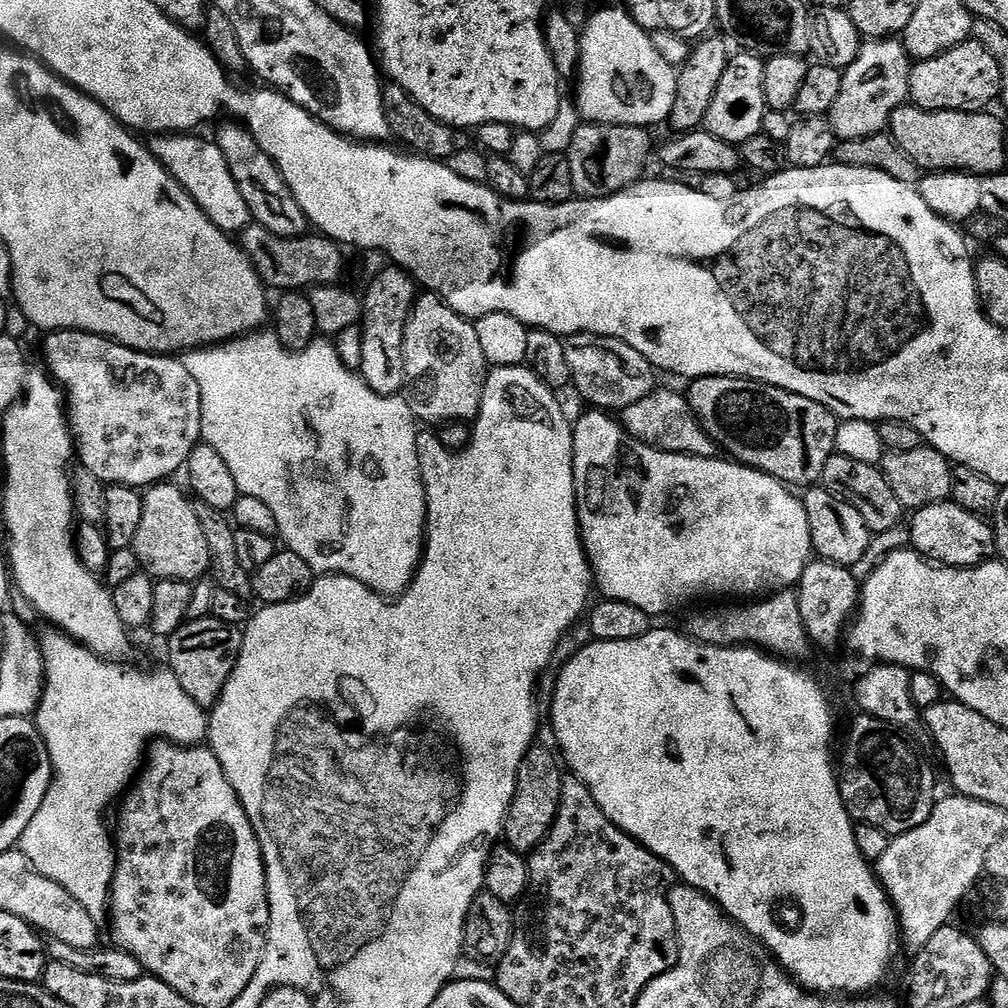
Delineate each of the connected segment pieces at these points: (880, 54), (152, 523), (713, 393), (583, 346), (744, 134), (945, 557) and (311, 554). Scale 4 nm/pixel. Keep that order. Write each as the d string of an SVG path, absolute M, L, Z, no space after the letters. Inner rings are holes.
M899 39L868 40L860 49L858 58L849 68L842 72L842 90L838 90L838 98L828 111L827 121L832 127L837 141L866 138L885 131L892 123L892 115L896 109L908 100L908 79L912 73L913 61Z
M176 482L153 484L143 493L142 522L132 548L140 559L141 569L156 580L195 582L209 575L212 566L210 546L196 513L196 504L187 491L184 493L172 483Z
M703 376L687 385L686 395L692 413L721 449L724 448L733 461L745 468L756 468L772 476L785 486L804 484L816 486L821 483L824 467L836 452L838 418L826 406L810 398L802 398L793 392L761 384L759 380L746 380L739 376Z
M573 336L568 344L568 361L572 371L572 384L586 399L589 405L600 410L623 410L629 408L634 402L646 398L657 387L653 369L650 367L648 359L638 350L634 350L628 344L614 343L608 336Z
M747 50L739 54L741 56L733 55L729 59L726 74L722 74L722 82L718 82L714 102L710 102L710 110L706 110L702 128L703 131L714 134L714 138L722 138L722 142L743 146L765 131L765 117L770 109L764 93L765 61Z
M955 502L917 508L911 516L910 544L925 560L949 568L974 568L991 561L997 555L993 525L983 515L976 515Z
M257 330L246 336L238 336L224 344L210 348L195 349L183 357L186 370L194 374L194 382L198 382L202 394L202 430L203 443L214 446L222 458L226 458L226 466L234 474L234 480L241 496L259 498L270 506L274 518L278 518L278 536L285 540L287 551L298 554L302 562L306 562L316 574L333 576L349 576L362 582L370 590L379 592L385 598L395 598L409 588L424 558L424 542L428 526L428 495L424 489L424 475L420 473L418 458L418 421L403 395L383 396L378 394L359 371L350 369L339 357L335 343L328 338L317 338L301 352L291 352L276 337L275 331Z

